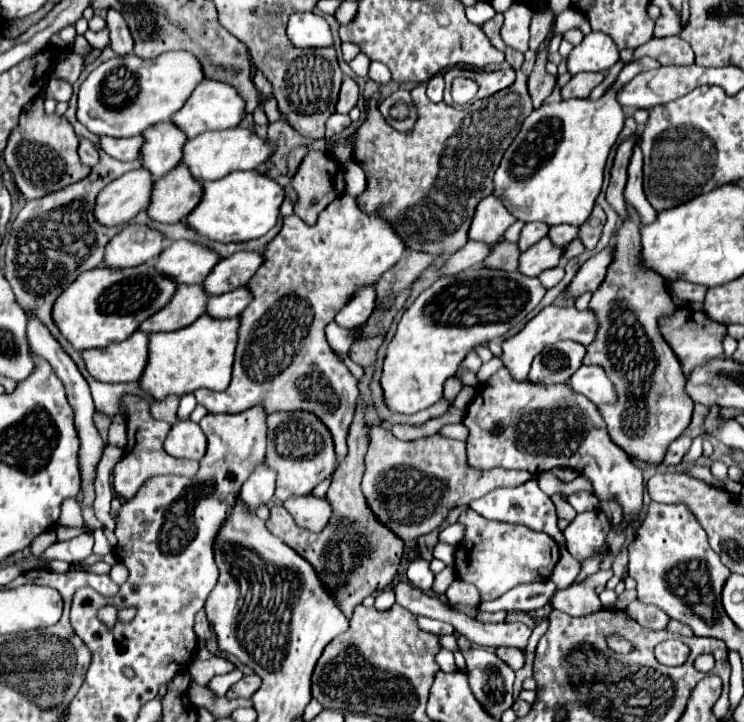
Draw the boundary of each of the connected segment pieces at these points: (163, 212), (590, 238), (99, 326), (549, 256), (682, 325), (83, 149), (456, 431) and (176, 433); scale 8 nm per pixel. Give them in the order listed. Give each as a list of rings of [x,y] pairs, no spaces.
[[[179,164],[173,172],[155,182],[147,214],[157,222],[181,222],[201,202],[201,196],[201,182],[189,172],[185,164]]]
[[[597,204],[597,206],[593,208],[591,216],[581,224],[581,238],[579,238],[579,240],[585,244],[587,250],[593,250],[593,248],[595,248],[597,240],[601,238],[603,226],[605,226],[605,212],[603,212],[603,208]]]
[[[139,264],[133,268],[109,268],[99,266],[93,270],[87,270],[77,278],[77,282],[69,284],[69,290],[57,298],[57,306],[53,308],[53,320],[57,322],[63,336],[77,348],[77,350],[89,350],[89,348],[105,348],[113,342],[123,342],[133,334],[141,322],[151,318],[155,312],[165,308],[169,300],[173,298],[177,290],[177,282],[165,274],[161,274],[153,264]]]
[[[549,236],[533,244],[519,258],[519,272],[525,276],[539,276],[547,268],[555,268],[563,256],[563,248],[555,246]]]
[[[689,306],[677,308],[677,312],[669,318],[661,318],[661,334],[665,334],[665,340],[681,358],[683,364],[683,374],[693,370],[693,366],[699,366],[701,362],[707,362],[709,358],[721,358],[723,356],[723,346],[721,338],[725,336],[725,326],[713,322],[705,312],[701,310],[691,310]]]
[[[81,138],[81,144],[79,144],[79,156],[81,156],[81,162],[87,164],[87,166],[95,166],[99,162],[99,152],[97,152],[97,146],[87,140],[87,138]]]
[[[449,424],[449,426],[445,426],[441,430],[441,434],[445,434],[447,438],[457,438],[457,440],[463,440],[465,442],[467,436],[469,436],[469,430],[463,424]]]
[[[191,420],[177,422],[165,440],[165,450],[175,458],[201,460],[207,452],[207,438],[199,424]]]

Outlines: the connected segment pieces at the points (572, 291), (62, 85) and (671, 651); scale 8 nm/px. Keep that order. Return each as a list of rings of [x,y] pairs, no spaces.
[[[613,246],[603,248],[601,252],[597,252],[593,258],[589,258],[577,272],[577,276],[573,278],[573,282],[567,288],[567,296],[579,296],[583,292],[593,292],[597,290],[597,286],[603,282],[609,264],[613,262]]]
[[[49,80],[47,86],[45,86],[45,90],[43,90],[43,96],[55,98],[57,102],[69,102],[71,94],[73,94],[73,88],[65,80]]]
[[[667,639],[655,648],[656,659],[665,666],[681,666],[688,659],[690,648],[680,639]]]

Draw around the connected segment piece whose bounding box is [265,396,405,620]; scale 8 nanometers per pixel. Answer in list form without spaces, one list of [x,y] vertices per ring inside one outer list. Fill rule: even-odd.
[[[359,396],[355,420],[351,424],[347,440],[349,454],[337,466],[331,486],[327,490],[327,502],[331,504],[333,510],[333,516],[327,522],[327,526],[319,534],[311,534],[309,530],[299,526],[289,526],[288,512],[281,506],[273,506],[269,522],[265,522],[271,534],[281,538],[287,546],[291,546],[299,556],[303,556],[313,566],[319,580],[331,592],[331,598],[343,610],[347,620],[351,620],[355,606],[359,606],[369,594],[383,590],[393,582],[405,550],[405,542],[377,520],[377,516],[367,504],[367,498],[361,492],[361,478],[365,472],[363,458],[369,446],[369,428],[363,418],[365,418],[365,402]]]

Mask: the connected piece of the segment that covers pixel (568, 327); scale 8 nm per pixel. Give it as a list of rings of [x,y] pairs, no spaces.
[[[547,306],[543,308],[533,320],[527,322],[527,326],[511,336],[509,340],[503,342],[503,356],[501,360],[505,362],[505,366],[509,366],[509,370],[513,370],[515,378],[527,378],[529,374],[529,366],[533,362],[533,358],[549,344],[555,344],[559,340],[573,340],[579,344],[591,344],[595,340],[597,334],[597,318],[595,314],[587,308],[587,310],[577,310],[575,306]]]

